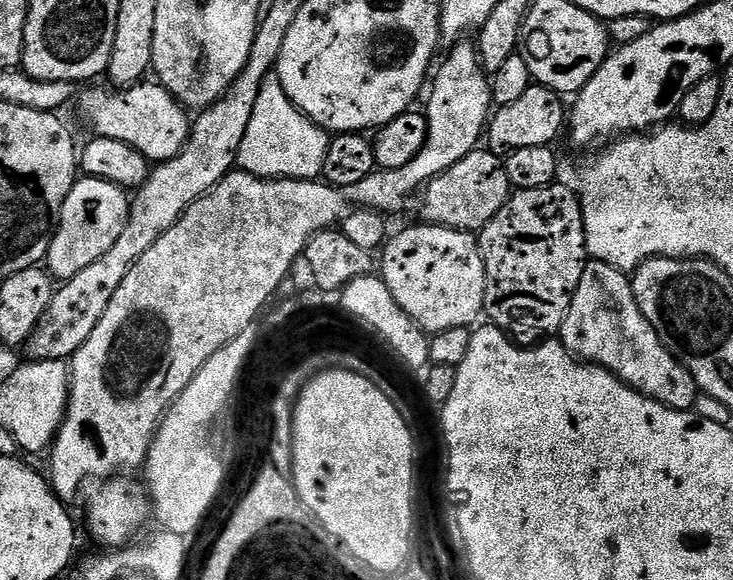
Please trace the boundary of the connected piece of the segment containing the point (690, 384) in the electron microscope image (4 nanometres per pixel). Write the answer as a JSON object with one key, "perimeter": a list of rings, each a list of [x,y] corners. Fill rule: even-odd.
{"perimeter":[[[589,259],[582,270],[582,282],[578,282],[578,290],[574,290],[574,298],[570,302],[570,310],[564,315],[558,340],[573,356],[614,373],[622,383],[629,384],[633,390],[643,396],[649,396],[659,404],[665,404],[666,407],[679,412],[687,412],[696,407],[698,389],[695,378],[682,361],[677,360],[674,354],[670,354],[662,338],[658,338],[654,326],[646,322],[646,314],[642,314],[634,298],[631,279],[606,262]]]}

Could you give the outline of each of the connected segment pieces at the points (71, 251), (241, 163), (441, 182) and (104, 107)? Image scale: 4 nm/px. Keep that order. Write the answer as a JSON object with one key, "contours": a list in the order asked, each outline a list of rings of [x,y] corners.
{"contours":[[[[93,176],[77,179],[62,206],[60,220],[56,223],[56,233],[50,242],[46,268],[57,281],[74,278],[74,274],[86,270],[93,262],[98,262],[122,234],[122,226],[128,217],[130,196],[125,189]]],[[[269,78],[262,82],[262,90],[258,90],[258,102],[254,105],[250,126],[246,126],[246,138],[242,138],[242,146],[238,146],[236,163],[239,171],[248,172],[251,176],[261,176],[263,180],[316,180],[324,170],[329,139],[329,133],[298,111],[294,102],[290,102],[279,79]]],[[[477,150],[466,154],[462,162],[450,166],[450,170],[438,174],[438,178],[428,183],[422,192],[424,201],[420,204],[420,212],[424,216],[421,217],[429,224],[441,224],[476,234],[492,221],[498,210],[502,210],[512,191],[504,160],[491,150]]],[[[137,82],[123,90],[116,91],[111,87],[92,88],[89,92],[81,91],[78,96],[80,102],[80,112],[84,115],[84,120],[93,128],[96,136],[114,138],[118,142],[126,142],[134,146],[149,162],[159,162],[174,158],[186,146],[188,141],[188,129],[190,127],[190,116],[180,101],[174,99],[164,85],[159,82]]]]}

